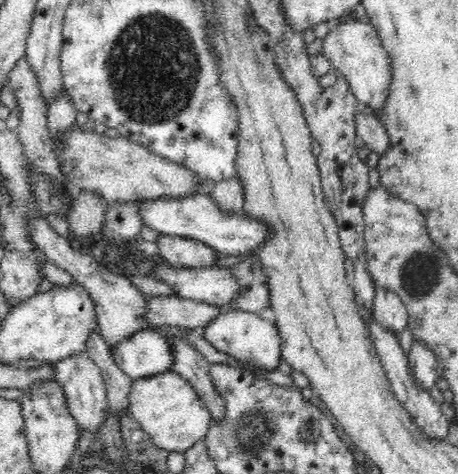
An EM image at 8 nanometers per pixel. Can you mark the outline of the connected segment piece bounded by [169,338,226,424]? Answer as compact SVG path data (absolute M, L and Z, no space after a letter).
M169 338L169 342L174 351L171 370L188 381L205 402L205 406L213 417L212 424L214 422L220 424L226 414L226 402L212 384L209 373L210 363L196 348L192 347L188 340Z

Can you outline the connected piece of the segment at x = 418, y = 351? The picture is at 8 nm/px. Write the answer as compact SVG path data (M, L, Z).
M414 339L412 347L407 353L407 359L416 385L420 385L430 392L439 377L438 359L434 352L424 342Z

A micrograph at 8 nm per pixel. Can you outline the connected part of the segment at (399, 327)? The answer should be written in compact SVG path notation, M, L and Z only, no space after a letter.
M376 286L373 316L376 323L395 336L399 336L408 325L408 312L402 300L382 286Z

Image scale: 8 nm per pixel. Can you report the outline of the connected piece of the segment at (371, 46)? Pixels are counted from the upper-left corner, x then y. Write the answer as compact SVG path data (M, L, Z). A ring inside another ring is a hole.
M351 17L335 24L323 38L321 54L331 62L332 70L344 75L352 94L362 106L372 107L375 113L381 111L393 78L392 66L390 55L383 47L377 30L369 22Z

